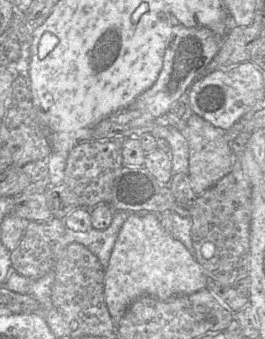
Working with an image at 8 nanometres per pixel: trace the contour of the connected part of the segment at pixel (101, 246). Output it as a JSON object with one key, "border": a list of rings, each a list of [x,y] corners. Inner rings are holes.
{"border":[[[114,211],[110,226],[105,230],[90,228],[84,232],[77,232],[65,228],[63,236],[52,244],[54,260],[71,243],[79,243],[93,253],[105,269],[108,266],[111,253],[119,231],[129,217],[129,211]]]}

